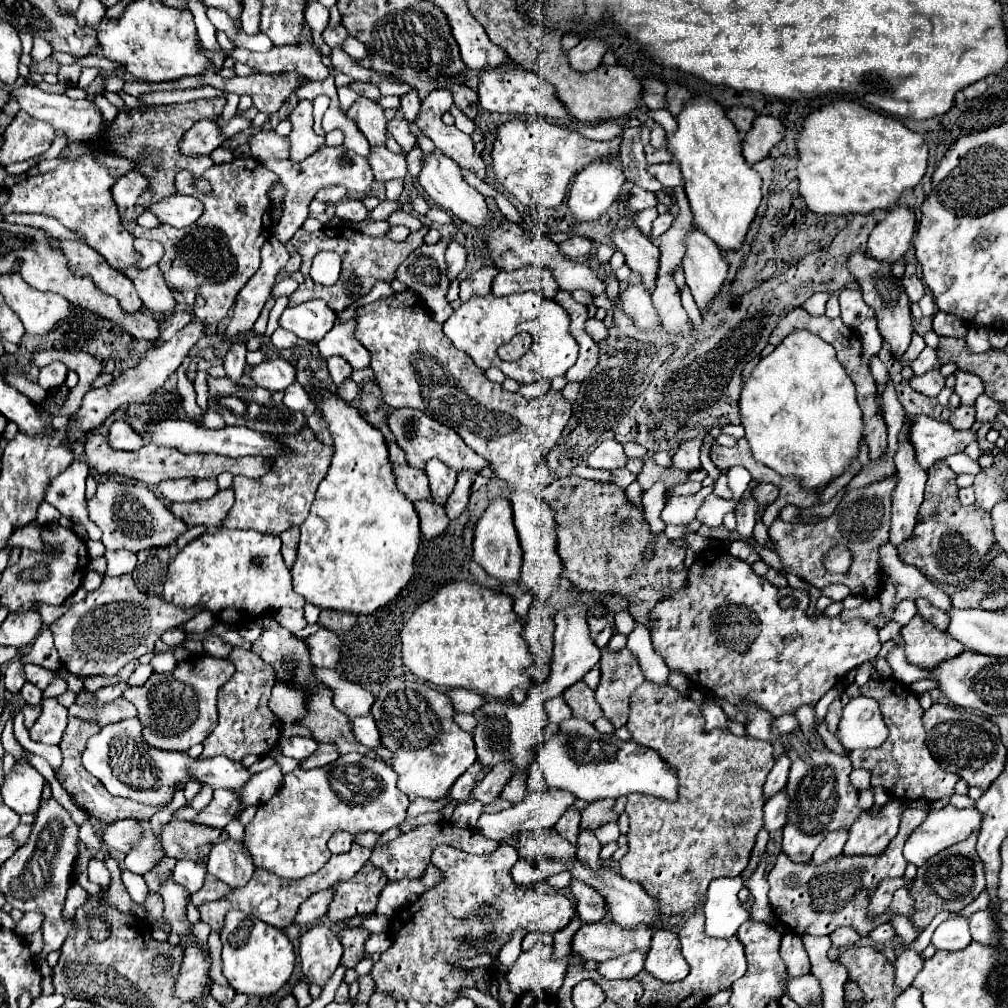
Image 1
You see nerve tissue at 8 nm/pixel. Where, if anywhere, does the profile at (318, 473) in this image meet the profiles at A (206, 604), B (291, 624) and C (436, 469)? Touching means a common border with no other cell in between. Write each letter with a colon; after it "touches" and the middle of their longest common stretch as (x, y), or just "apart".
A: touches (252, 529)
B: apart
C: apart

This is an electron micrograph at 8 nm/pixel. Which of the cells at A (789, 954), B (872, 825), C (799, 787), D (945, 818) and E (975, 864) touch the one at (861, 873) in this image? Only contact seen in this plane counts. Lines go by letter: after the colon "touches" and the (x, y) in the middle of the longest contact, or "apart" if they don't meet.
A: touches (794, 932)
B: touches (886, 846)
C: touches (791, 861)
D: touches (909, 835)
E: touches (914, 903)

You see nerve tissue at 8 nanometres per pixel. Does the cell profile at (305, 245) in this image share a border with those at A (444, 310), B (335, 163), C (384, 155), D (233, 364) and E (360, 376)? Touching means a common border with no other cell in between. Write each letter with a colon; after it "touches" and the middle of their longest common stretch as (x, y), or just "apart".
A: touches (405, 258)
B: touches (294, 232)
C: apart
D: apart
E: apart

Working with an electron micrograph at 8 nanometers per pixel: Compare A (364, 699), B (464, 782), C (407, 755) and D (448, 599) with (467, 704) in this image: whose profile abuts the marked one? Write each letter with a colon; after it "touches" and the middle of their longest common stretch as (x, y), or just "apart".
A: apart
B: apart
C: touches (451, 702)
D: touches (470, 690)

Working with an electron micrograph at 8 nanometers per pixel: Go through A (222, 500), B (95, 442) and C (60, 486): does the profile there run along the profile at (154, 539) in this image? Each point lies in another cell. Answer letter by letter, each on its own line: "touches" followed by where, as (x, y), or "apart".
A: touches (177, 517)
B: touches (143, 483)
C: touches (93, 521)

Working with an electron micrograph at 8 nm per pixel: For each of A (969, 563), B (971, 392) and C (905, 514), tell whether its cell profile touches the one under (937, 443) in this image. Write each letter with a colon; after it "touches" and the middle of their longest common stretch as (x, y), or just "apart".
A: touches (935, 463)
B: apart
C: touches (913, 450)

